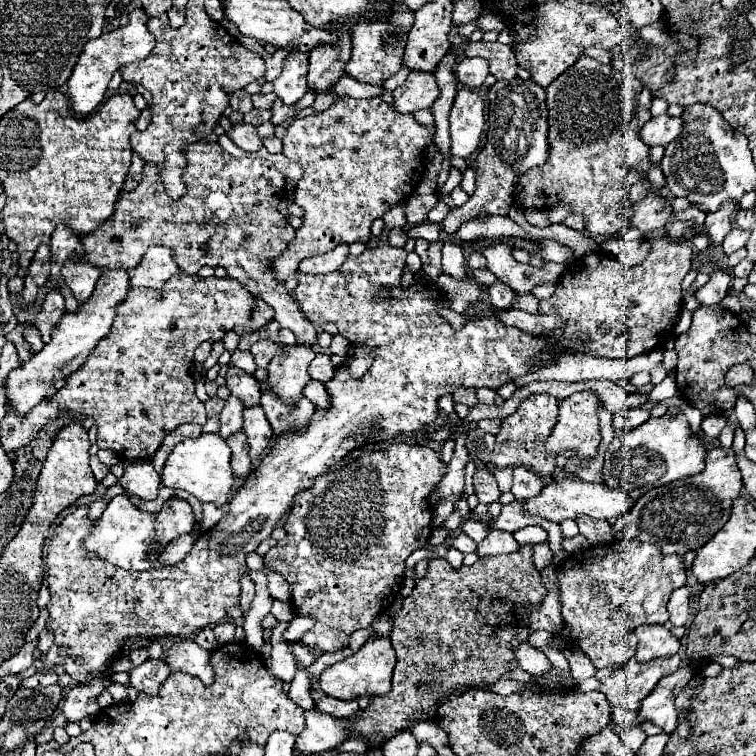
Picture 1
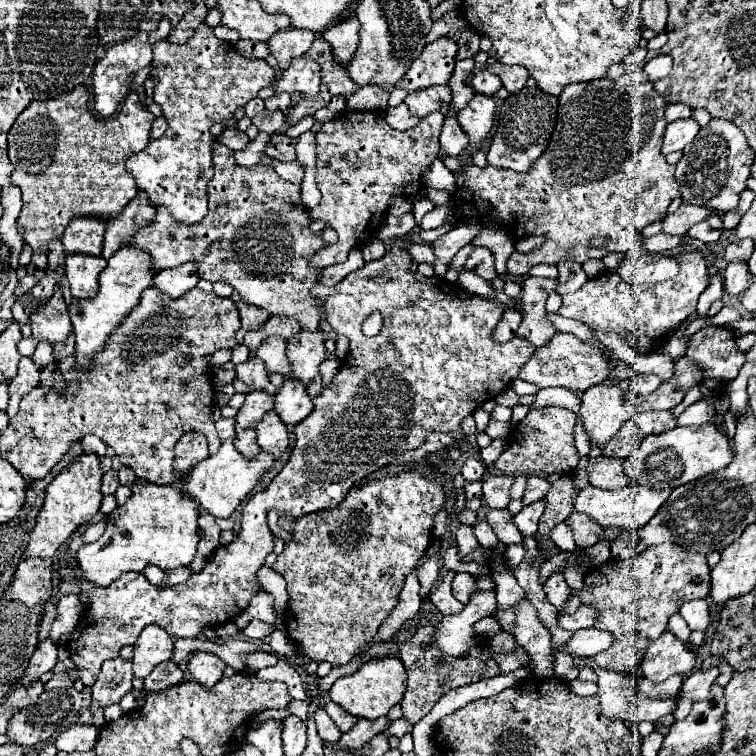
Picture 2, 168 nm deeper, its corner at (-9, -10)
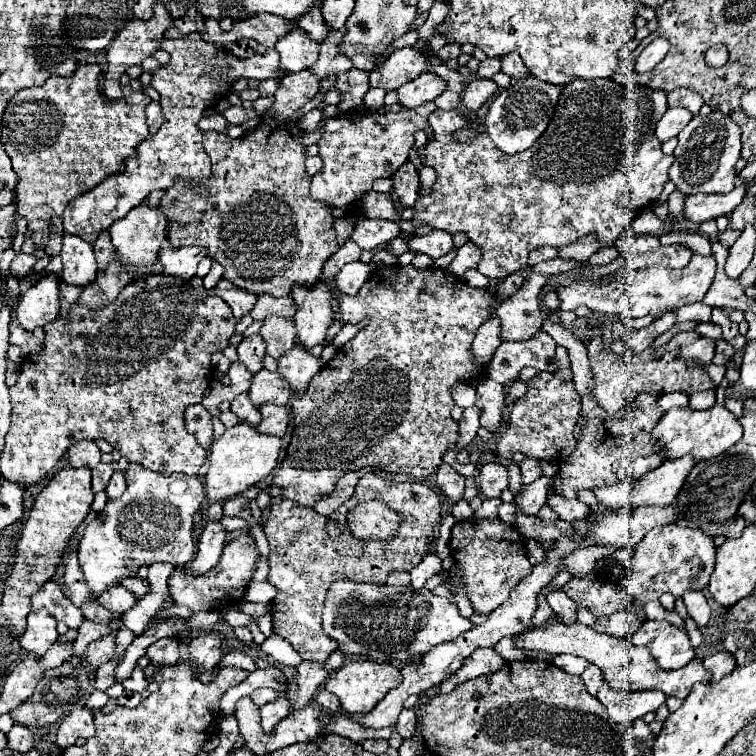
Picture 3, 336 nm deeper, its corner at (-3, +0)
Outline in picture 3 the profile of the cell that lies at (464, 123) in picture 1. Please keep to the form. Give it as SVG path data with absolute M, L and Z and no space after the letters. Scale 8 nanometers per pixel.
M473 79L463 91L463 105L469 113L477 113L479 107L497 91L499 87L491 79Z

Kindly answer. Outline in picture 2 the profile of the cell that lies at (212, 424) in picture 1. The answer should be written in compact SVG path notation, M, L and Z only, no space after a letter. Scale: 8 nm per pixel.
M219 419L215 423L217 427L217 433L219 433L219 439L225 441L225 439L233 439L235 437L235 419Z

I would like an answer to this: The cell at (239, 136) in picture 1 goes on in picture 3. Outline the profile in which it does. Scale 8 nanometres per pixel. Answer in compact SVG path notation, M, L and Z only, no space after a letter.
M215 113L215 115L211 115L211 117L203 117L201 121L199 121L199 129L201 131L217 131L217 133L225 133L225 129L227 129L227 119L223 117L223 115L219 115L219 113Z

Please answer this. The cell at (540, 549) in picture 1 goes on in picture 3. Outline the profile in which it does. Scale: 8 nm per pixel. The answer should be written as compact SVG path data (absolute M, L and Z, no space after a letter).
M555 589L547 595L547 603L549 607L563 617L563 623L575 623L577 621L577 613L575 613L575 601L571 597L567 597L567 593L563 589Z

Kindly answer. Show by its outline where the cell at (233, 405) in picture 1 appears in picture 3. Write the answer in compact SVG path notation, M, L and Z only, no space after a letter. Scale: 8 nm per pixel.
M261 369L259 373L253 375L249 397L253 405L261 407L265 403L273 405L287 405L289 401L289 385L279 377L279 373L271 373L267 369Z

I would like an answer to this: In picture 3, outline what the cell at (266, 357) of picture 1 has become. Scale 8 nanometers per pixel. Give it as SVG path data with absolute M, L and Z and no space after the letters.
M271 315L271 317L267 317L263 321L263 327L261 327L259 335L267 343L267 353L273 359L279 359L279 357L283 357L295 345L293 319Z

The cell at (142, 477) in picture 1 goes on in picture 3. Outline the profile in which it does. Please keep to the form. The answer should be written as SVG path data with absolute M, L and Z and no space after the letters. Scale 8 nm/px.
M121 471L113 473L113 477L111 477L105 493L109 495L109 499L117 499L117 497L121 497L125 493L125 477L123 477Z

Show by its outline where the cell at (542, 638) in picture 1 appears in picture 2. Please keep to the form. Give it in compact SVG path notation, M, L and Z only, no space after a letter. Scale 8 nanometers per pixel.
M581 629L561 649L571 651L573 655L589 657L589 655L597 655L597 653L609 649L611 645L613 645L613 635L609 631L603 631L603 629Z

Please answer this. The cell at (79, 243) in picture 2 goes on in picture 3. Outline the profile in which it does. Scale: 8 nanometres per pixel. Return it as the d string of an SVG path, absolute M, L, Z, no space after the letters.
M189 33L183 39L161 39L161 49L165 49L167 53L171 53L171 61L167 65L163 65L161 69L153 71L151 77L151 87L161 95L161 107L163 107L163 125L161 129L141 141L141 145L137 145L137 157L127 157L125 159L125 171L119 175L113 175L109 179L105 179L103 183L99 183L95 189L91 189L89 193L77 197L75 201L71 201L63 213L63 229L65 233L77 235L89 243L93 243L99 235L99 231L109 229L117 219L125 217L133 207L137 207L151 191L155 189L163 189L167 191L169 185L177 183L177 181L185 181L187 185L201 185L201 181L207 181L209 173L211 173L211 161L209 155L205 153L203 145L201 145L201 129L197 129L197 121L203 117L203 113L213 107L213 103L217 105L223 99L223 93L229 93L231 85L243 77L243 79L277 79L283 75L281 67L279 67L279 53L275 49L267 49L267 53L263 55L253 55L247 59L239 59L235 57L231 51L221 49L213 43L207 43L203 39L201 33Z

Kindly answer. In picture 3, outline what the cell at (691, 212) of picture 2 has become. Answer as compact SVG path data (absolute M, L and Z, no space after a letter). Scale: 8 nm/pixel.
M735 179L735 189L727 195L705 195L697 193L691 197L685 197L683 215L689 221L709 221L717 219L719 215L729 215L733 209L743 201L745 197L745 185L741 179Z

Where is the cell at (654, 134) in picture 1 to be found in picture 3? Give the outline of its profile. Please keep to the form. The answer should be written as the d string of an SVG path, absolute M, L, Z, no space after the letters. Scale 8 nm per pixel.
M675 107L675 109L667 109L665 111L665 115L659 119L659 123L657 123L657 129L655 129L655 137L663 143L663 141L667 141L667 139L671 139L671 137L677 137L677 133L689 123L693 119L693 115L687 111L687 109L683 109L683 107Z

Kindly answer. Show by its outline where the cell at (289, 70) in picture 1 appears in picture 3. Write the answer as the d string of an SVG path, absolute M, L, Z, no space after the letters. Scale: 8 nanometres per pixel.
M293 29L287 37L277 41L275 49L281 55L281 69L285 73L305 71L319 57L319 43L309 39L303 29Z

